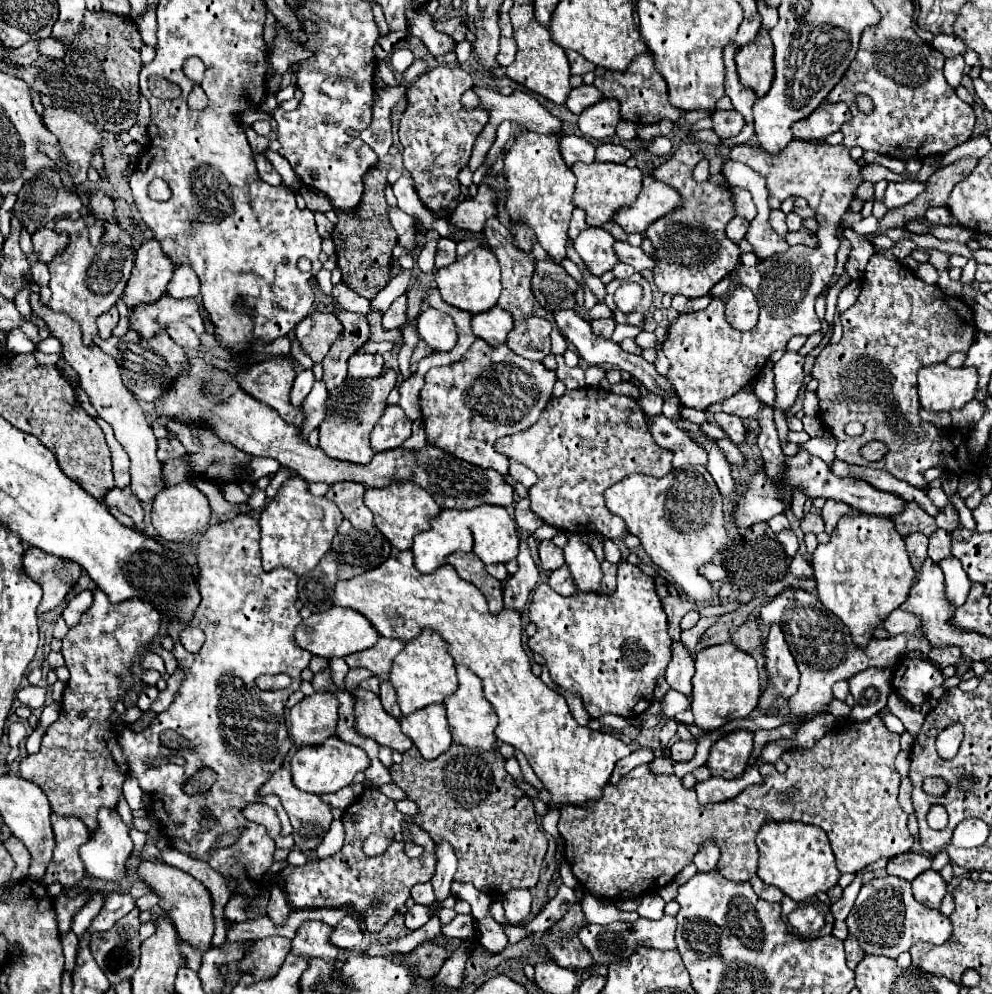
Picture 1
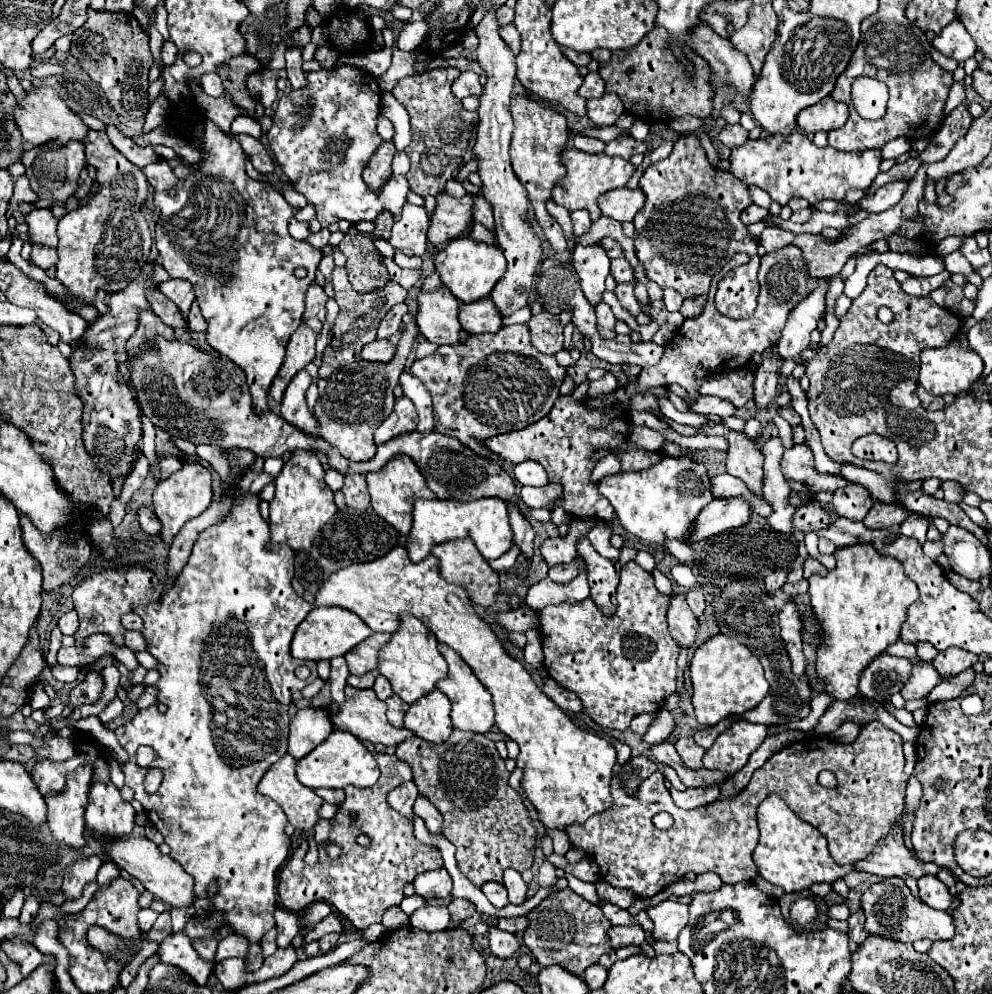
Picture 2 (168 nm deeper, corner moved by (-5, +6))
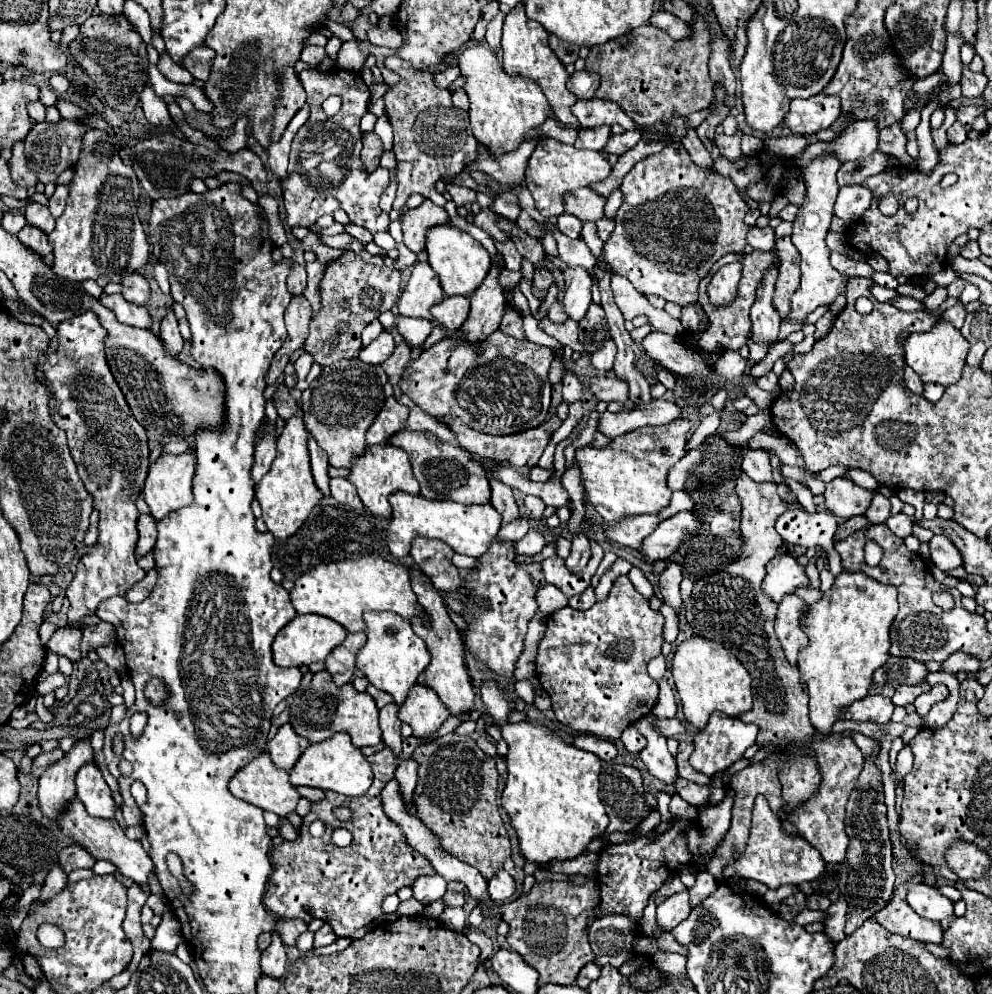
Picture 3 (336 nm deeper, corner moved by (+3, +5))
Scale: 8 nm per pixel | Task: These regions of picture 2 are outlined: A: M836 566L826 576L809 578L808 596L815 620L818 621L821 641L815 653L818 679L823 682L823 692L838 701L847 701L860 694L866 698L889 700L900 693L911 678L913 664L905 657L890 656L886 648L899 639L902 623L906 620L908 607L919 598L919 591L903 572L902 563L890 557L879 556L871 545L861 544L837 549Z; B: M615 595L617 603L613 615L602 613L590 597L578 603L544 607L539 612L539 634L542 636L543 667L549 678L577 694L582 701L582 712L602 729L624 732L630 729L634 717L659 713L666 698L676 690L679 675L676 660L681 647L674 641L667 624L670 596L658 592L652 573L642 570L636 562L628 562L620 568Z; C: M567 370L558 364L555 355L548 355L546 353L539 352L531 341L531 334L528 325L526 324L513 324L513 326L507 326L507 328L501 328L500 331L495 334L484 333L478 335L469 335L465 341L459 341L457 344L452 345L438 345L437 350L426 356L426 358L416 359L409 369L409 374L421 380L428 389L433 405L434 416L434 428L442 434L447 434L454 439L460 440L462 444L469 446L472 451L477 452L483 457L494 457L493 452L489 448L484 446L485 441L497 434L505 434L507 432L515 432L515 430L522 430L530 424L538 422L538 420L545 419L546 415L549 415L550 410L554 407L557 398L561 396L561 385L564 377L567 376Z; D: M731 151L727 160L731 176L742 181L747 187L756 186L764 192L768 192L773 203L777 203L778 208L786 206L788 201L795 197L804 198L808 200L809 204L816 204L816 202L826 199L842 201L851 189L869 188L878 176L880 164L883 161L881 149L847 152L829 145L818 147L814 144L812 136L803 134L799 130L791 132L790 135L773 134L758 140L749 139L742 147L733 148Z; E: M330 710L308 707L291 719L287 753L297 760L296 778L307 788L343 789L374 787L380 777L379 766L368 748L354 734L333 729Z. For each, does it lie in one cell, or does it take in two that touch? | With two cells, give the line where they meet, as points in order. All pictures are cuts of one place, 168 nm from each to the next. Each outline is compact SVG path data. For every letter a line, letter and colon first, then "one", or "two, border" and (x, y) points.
A: two, border (885, 653), (882, 652), (878, 655), (860, 673), (858, 679), (859, 693)
B: one
C: one
D: one
E: two, border (333, 729), (325, 739), (297, 760)

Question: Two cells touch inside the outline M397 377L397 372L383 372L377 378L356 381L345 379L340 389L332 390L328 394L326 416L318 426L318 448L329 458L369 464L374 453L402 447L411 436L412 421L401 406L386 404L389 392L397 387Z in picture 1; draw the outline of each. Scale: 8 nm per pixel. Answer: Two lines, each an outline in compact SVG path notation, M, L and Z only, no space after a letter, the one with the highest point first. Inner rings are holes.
M383 372L377 378L364 380L348 380L340 389L332 390L328 395L327 412L321 425L318 426L318 448L321 448L329 458L369 464L374 453L371 450L370 435L385 408L389 392L397 387L397 372Z
M387 405L370 435L373 453L402 447L403 443L411 436L411 424L411 419L403 412L401 406Z

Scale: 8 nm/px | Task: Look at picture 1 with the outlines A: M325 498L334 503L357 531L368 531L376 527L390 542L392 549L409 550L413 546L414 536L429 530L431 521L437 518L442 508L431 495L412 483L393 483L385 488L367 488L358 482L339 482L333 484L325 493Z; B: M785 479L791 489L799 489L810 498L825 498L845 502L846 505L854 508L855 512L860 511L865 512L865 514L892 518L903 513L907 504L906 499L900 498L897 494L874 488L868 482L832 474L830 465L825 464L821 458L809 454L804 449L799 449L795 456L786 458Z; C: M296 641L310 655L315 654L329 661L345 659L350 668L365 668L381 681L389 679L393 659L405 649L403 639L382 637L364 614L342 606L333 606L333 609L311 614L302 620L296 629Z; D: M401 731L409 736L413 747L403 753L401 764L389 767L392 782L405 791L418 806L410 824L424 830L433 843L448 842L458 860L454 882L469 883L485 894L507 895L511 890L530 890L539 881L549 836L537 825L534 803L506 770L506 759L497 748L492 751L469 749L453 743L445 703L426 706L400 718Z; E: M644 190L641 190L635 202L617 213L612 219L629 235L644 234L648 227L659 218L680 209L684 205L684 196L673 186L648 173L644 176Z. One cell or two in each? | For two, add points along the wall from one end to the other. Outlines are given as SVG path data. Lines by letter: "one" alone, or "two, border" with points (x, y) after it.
A: two, border (367, 488), (363, 494), (363, 503), (373, 515), (374, 526)
B: one
C: two, border (381, 636), (373, 645), (360, 651), (349, 653), (343, 658)
D: two, border (452, 742), (443, 753), (434, 759), (422, 757), (414, 744)
E: one

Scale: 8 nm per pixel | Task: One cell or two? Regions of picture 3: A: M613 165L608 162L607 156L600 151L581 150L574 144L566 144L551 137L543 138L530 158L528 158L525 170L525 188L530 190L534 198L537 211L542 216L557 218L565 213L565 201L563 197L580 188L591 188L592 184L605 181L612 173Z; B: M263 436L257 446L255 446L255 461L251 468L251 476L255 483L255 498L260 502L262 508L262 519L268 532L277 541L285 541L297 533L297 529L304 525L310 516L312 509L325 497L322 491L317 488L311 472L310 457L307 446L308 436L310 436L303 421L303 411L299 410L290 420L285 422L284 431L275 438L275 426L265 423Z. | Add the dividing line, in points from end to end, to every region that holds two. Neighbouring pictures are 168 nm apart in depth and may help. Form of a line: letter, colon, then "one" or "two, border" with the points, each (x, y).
A: one
B: two, border (277, 440), (275, 457), (271, 461), (269, 469), (257, 484)

